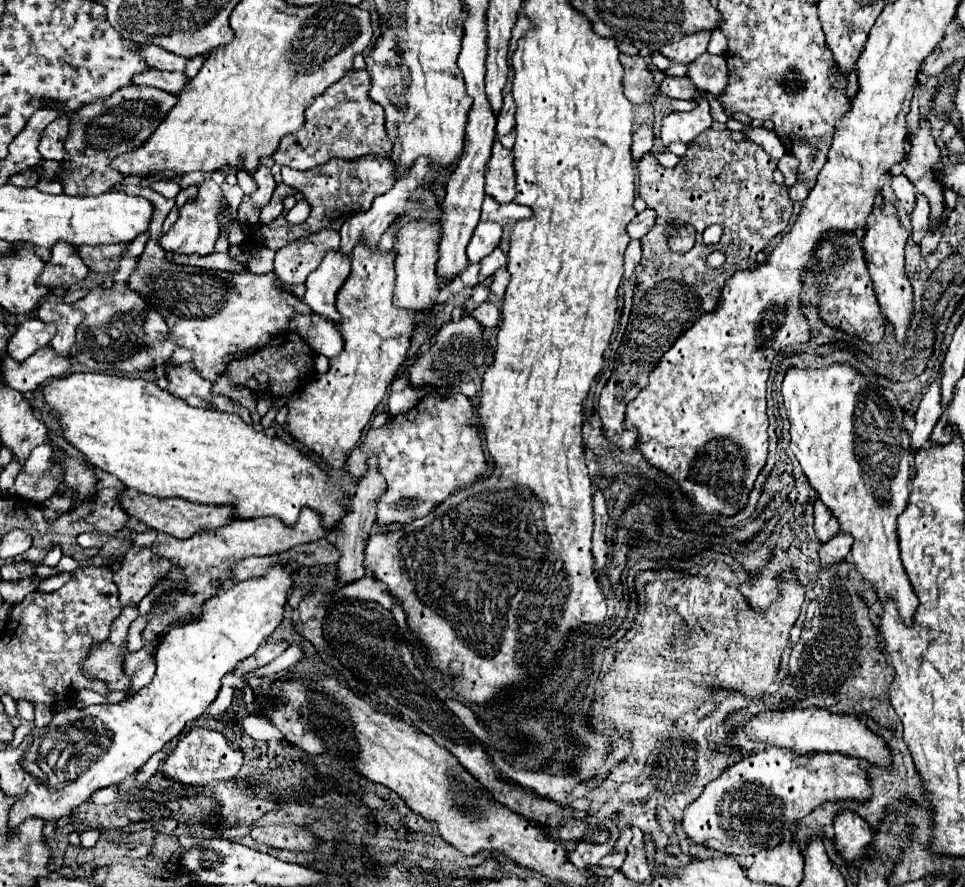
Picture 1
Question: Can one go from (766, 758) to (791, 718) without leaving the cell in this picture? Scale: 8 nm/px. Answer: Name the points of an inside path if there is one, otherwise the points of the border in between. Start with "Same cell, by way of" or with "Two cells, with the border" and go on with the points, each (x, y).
Two cells, with the border (745, 754), (752, 754), (755, 750), (759, 750), (759, 748), (766, 745), (792, 750), (793, 754), (798, 755), (815, 752), (834, 753)

